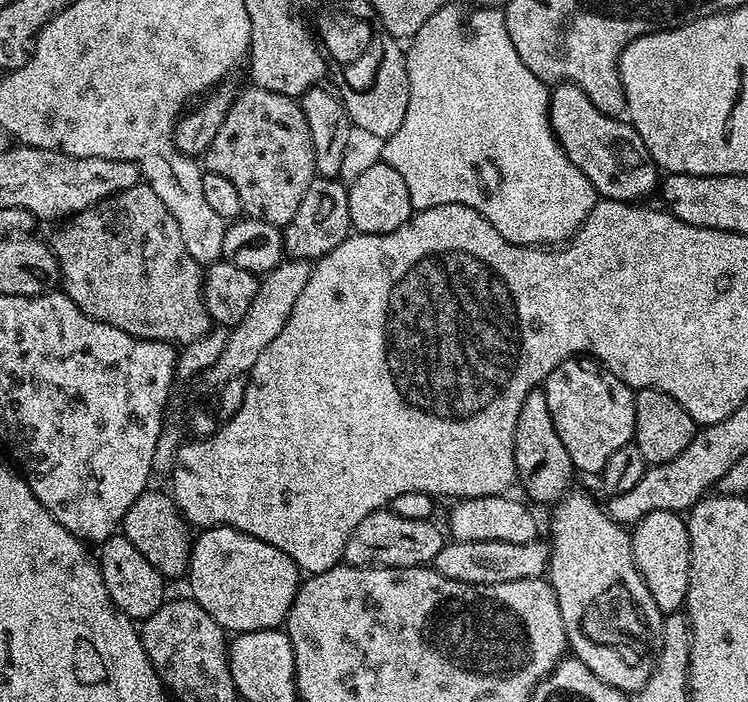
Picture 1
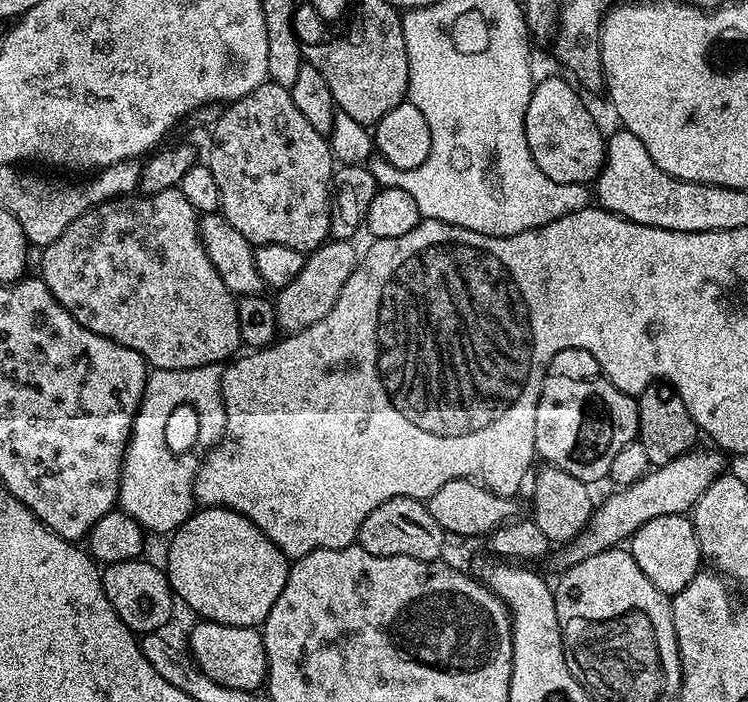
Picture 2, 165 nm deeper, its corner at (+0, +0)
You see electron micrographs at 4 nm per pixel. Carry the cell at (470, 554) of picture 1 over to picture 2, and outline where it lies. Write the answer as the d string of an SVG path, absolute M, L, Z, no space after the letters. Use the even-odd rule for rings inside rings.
M689 450L670 462L653 467L638 482L617 487L604 501L595 505L588 527L576 537L576 556L583 558L623 545L650 518L666 514L687 513L702 498L706 486L725 475L725 453L720 450L696 452Z

